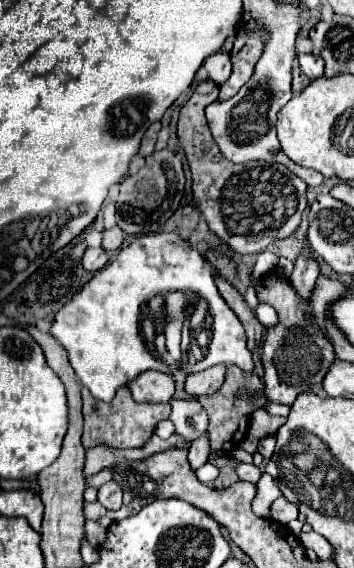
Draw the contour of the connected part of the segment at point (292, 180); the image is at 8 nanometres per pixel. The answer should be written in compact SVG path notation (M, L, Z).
M207 78L195 88L179 114L177 136L193 174L193 204L203 212L209 228L235 254L261 254L273 242L291 236L301 224L303 210L307 208L307 184L283 164L261 160L245 164L227 162L205 120L205 106L209 106L217 96L219 86Z

